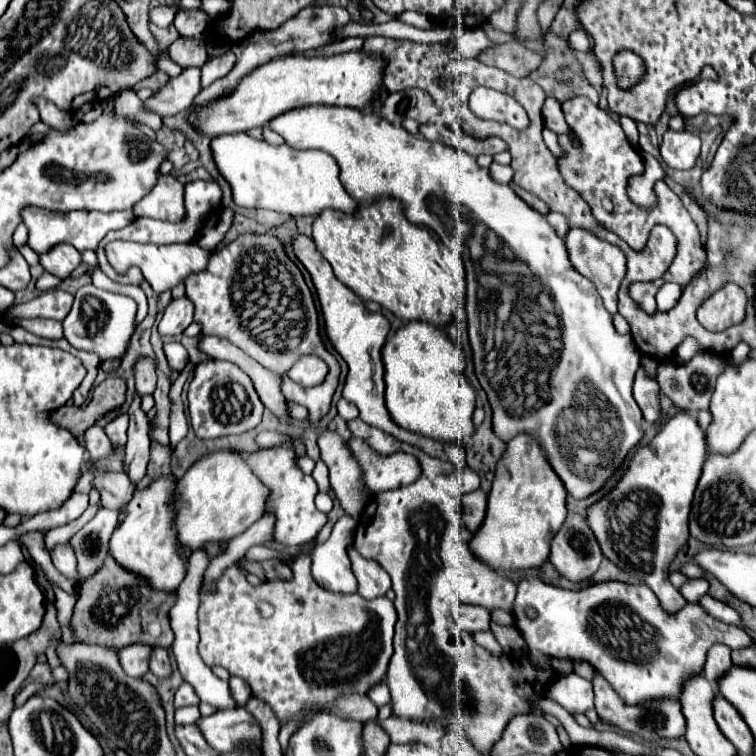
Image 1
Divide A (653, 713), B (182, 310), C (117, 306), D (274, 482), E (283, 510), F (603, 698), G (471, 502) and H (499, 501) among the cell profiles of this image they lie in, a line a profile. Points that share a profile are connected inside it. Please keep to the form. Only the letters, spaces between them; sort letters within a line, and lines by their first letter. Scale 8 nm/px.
A F
B
C
D E
G
H

